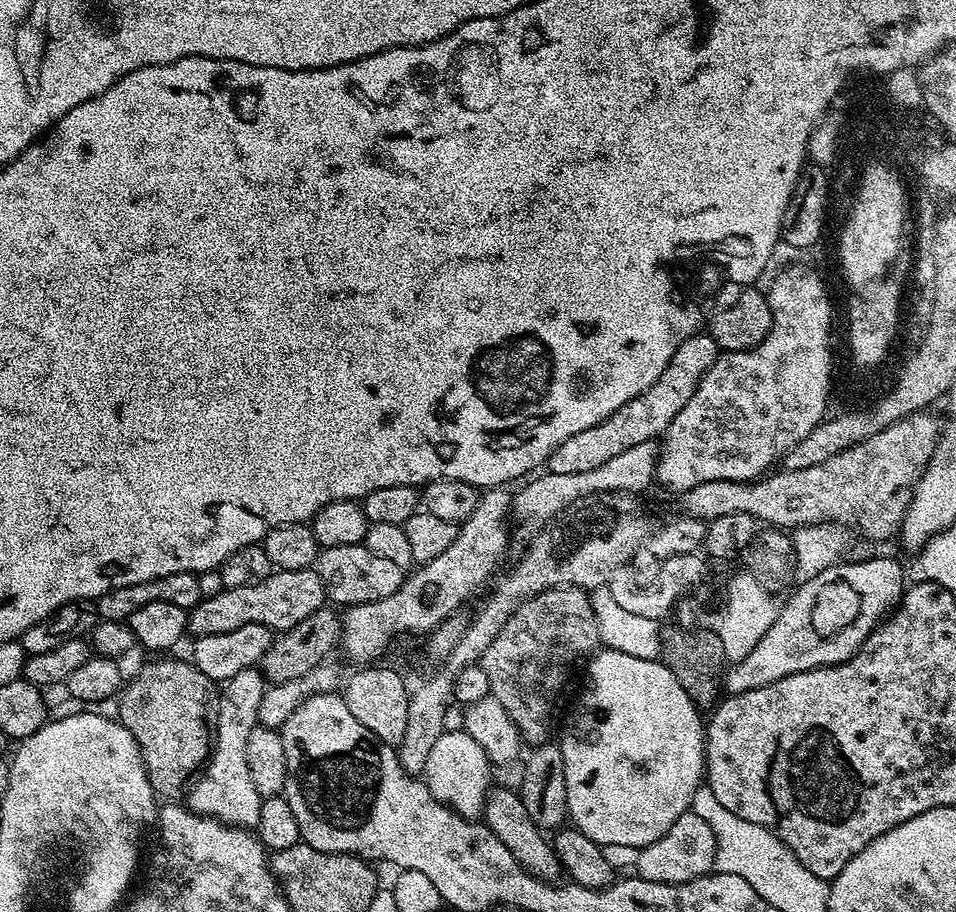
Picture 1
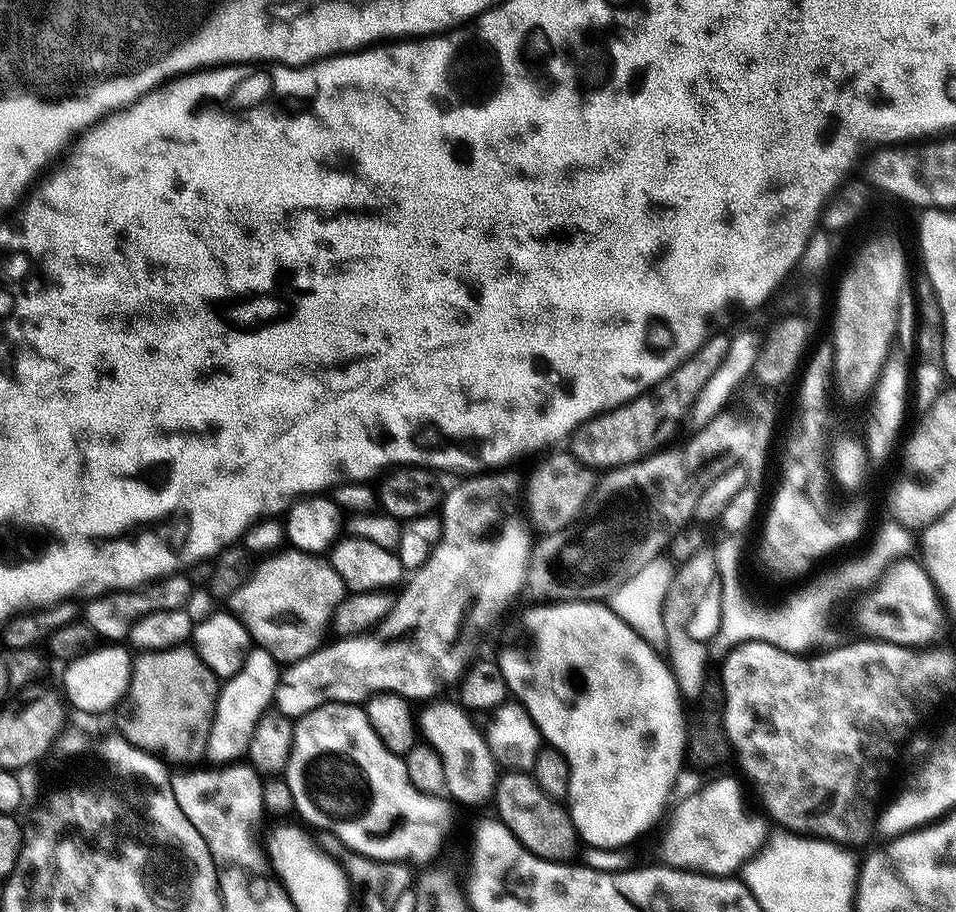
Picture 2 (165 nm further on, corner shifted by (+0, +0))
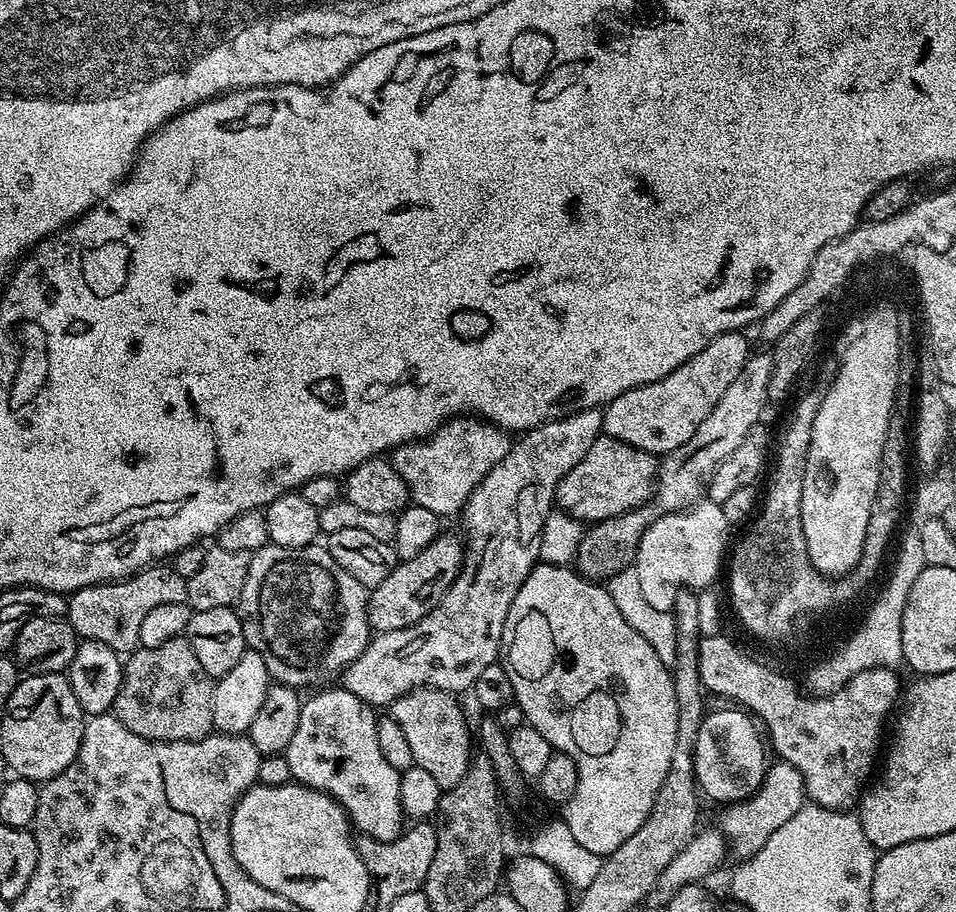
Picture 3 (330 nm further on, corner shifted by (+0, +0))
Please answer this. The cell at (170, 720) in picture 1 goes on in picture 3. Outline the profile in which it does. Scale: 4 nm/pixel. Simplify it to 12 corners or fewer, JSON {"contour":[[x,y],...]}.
{"contour":[[187,638],[123,661],[114,714],[159,744],[213,735]]}

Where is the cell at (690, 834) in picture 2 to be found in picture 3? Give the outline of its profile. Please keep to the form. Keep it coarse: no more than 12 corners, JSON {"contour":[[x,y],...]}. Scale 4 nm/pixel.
{"contour":[[776,762],[718,831],[732,856],[762,850],[805,803],[802,774]]}

